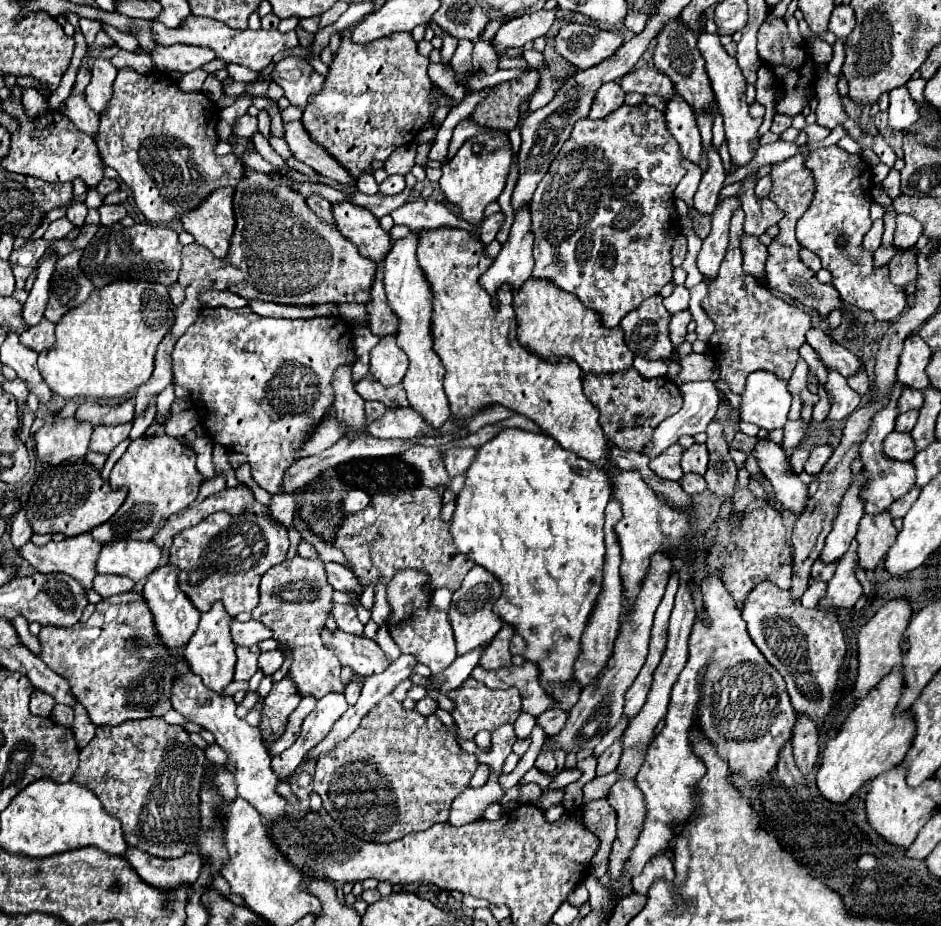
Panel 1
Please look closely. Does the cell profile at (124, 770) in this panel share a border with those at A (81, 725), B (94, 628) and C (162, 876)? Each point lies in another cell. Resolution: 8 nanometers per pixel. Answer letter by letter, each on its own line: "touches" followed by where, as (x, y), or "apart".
A: touches (90, 739)
B: touches (129, 720)
C: touches (156, 856)

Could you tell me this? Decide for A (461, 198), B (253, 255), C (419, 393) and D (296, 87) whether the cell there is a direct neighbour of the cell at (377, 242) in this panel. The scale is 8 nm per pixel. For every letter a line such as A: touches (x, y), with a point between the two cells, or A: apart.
A: apart
B: touches (354, 244)
C: touches (387, 252)
D: apart

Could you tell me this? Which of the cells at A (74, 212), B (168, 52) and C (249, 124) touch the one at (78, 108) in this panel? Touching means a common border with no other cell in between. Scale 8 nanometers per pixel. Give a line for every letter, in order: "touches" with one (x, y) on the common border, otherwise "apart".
A: apart
B: apart
C: apart

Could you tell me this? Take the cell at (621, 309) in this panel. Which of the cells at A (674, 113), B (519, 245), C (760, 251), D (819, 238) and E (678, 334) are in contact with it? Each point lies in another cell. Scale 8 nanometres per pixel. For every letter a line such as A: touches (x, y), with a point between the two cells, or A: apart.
A: touches (673, 136)
B: touches (533, 240)
C: apart
D: apart
E: apart

